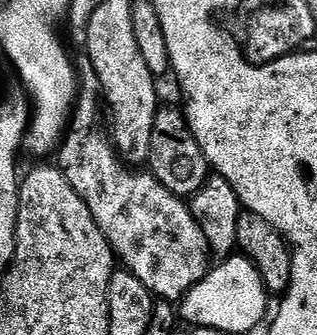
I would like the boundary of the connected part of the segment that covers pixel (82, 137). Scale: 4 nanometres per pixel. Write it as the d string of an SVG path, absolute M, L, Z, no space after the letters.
M86 99L77 104L68 123L68 130L57 148L56 165L68 177L68 185L80 193L80 201L88 205L88 213L96 221L100 233L114 250L117 262L130 271L150 291L150 294L162 301L180 301L205 277L212 266L212 252L200 225L194 220L189 202L183 196L173 195L156 177L145 170L138 169L133 175L131 168L122 162L110 137L107 124L98 116L98 107L92 100Z

